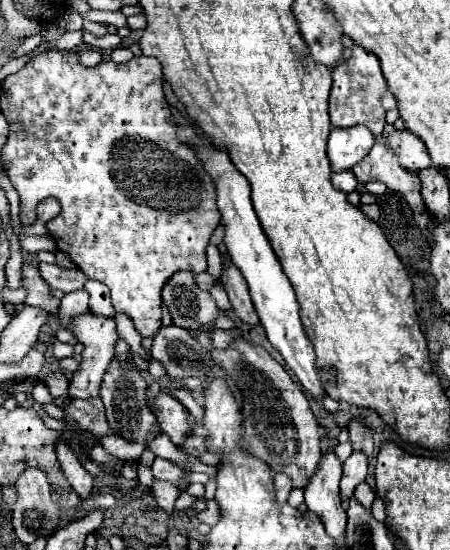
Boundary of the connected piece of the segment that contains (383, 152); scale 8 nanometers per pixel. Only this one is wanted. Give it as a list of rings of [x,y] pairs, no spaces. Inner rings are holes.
[[[375,143],[373,149],[369,151],[369,155],[353,167],[353,173],[359,183],[381,181],[389,189],[401,193],[407,199],[409,207],[415,211],[419,229],[425,229],[429,219],[427,219],[425,207],[423,207],[419,177],[415,171],[405,169],[399,163],[399,157],[385,143]]]

